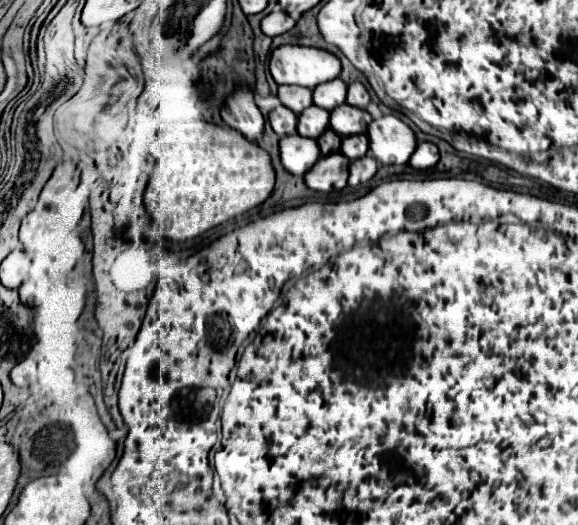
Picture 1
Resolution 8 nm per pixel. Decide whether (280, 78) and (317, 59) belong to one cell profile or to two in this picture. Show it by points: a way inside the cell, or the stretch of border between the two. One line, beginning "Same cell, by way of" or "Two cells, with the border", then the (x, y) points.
Same cell, by way of (285, 80), (292, 64)

